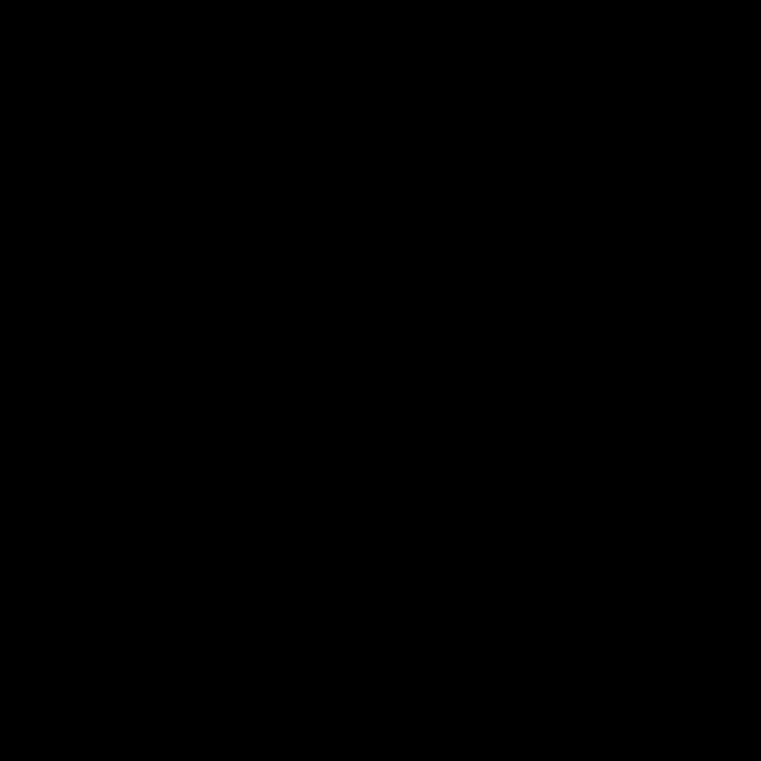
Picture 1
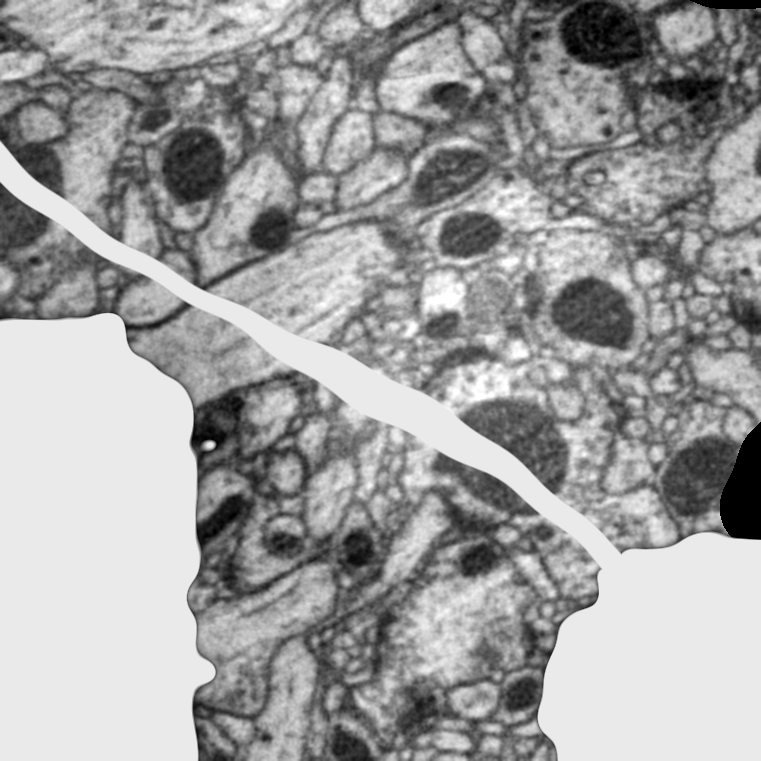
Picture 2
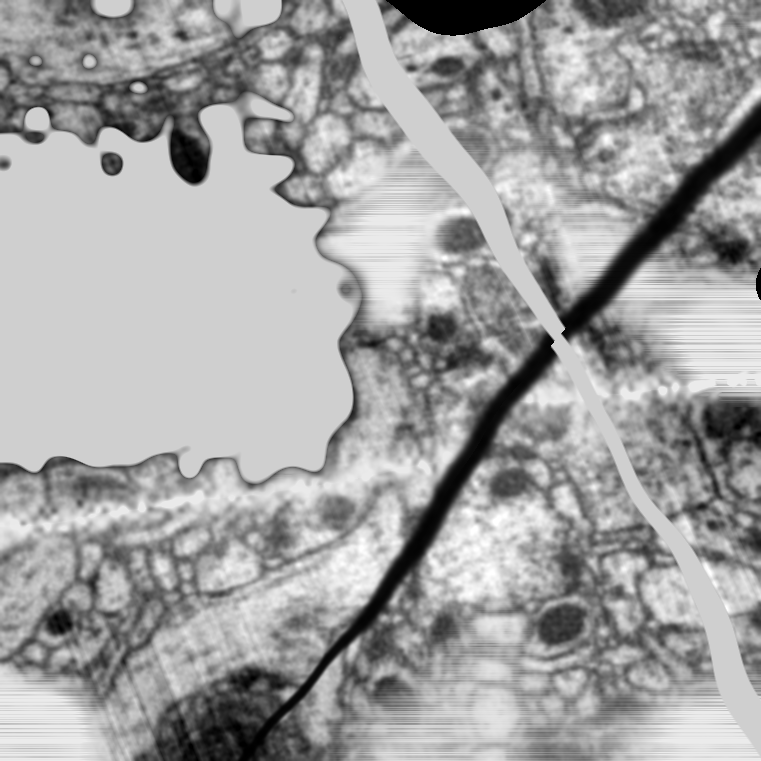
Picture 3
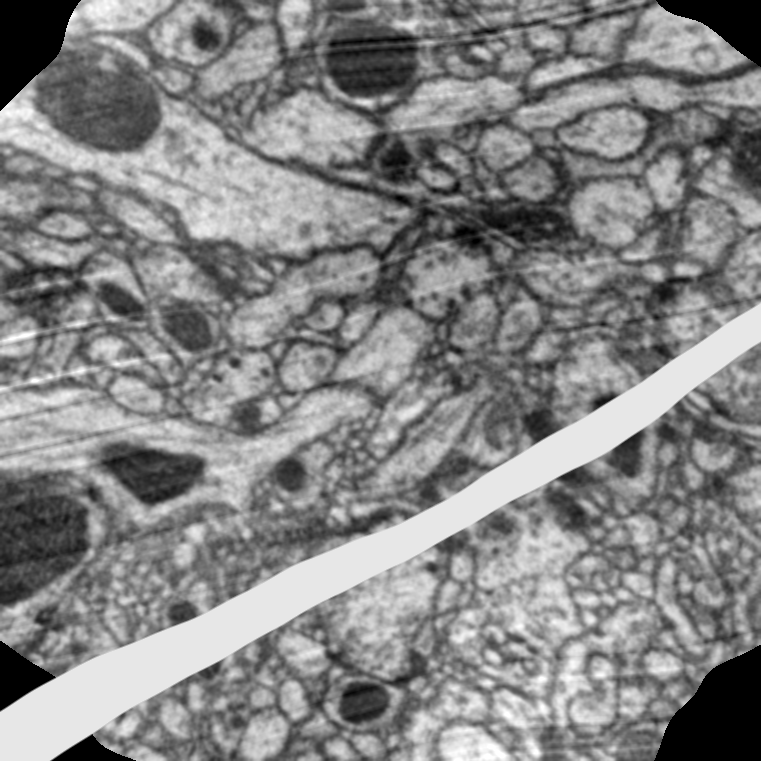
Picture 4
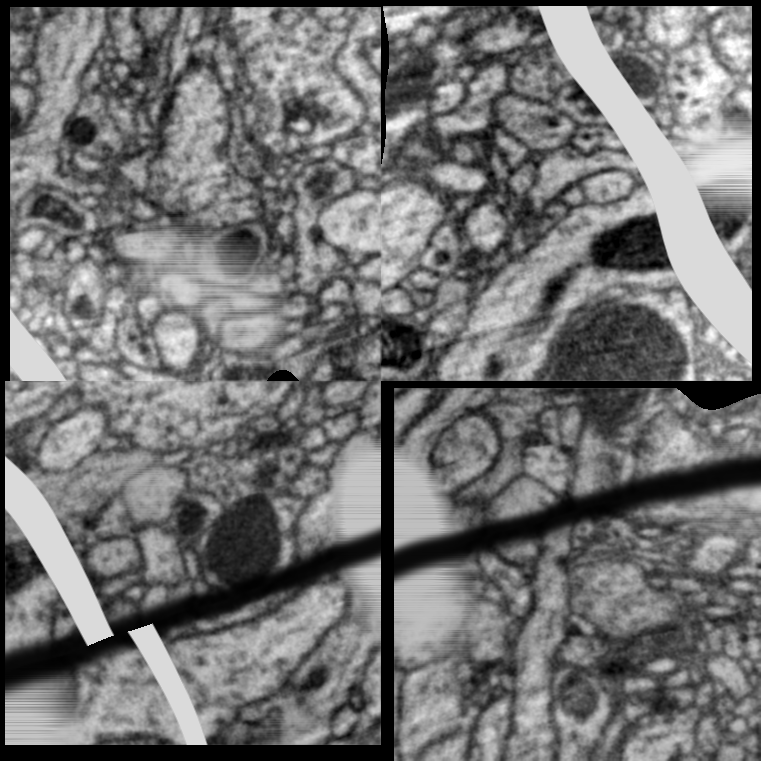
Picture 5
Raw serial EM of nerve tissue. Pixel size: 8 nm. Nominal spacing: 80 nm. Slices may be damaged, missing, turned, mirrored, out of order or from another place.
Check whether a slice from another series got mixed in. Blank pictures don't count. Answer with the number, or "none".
none

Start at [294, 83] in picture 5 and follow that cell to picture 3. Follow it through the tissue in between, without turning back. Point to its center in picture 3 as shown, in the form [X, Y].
[644, 464]

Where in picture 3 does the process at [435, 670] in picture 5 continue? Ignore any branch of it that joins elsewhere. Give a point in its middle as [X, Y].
[385, 404]

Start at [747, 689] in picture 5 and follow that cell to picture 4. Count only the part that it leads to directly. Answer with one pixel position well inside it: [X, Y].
[643, 528]

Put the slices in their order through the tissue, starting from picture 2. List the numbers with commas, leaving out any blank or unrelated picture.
2, 3, 4, 5

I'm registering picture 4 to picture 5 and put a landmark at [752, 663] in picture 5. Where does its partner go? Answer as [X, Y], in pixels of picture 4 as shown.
[667, 556]

